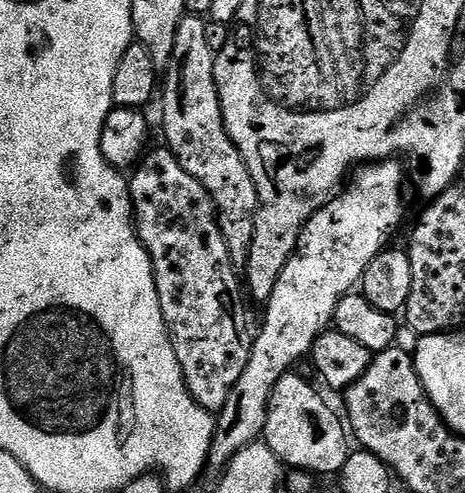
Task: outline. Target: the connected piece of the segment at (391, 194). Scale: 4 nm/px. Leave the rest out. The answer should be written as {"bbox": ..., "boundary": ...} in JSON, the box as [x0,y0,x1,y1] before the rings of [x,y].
{"bbox":[209,160,403,467],"boundary":[[[380,160],[360,165],[350,175],[346,185],[303,227],[303,232],[299,235],[298,251],[292,254],[285,268],[281,268],[281,276],[277,276],[277,284],[273,284],[273,292],[265,303],[264,310],[267,311],[263,314],[263,327],[254,335],[249,364],[245,364],[245,372],[241,372],[237,388],[229,392],[225,408],[218,411],[209,459],[212,467],[226,467],[234,454],[262,439],[269,400],[273,396],[273,388],[277,388],[277,380],[281,380],[281,376],[285,376],[292,368],[298,367],[295,365],[302,358],[304,361],[310,355],[317,336],[321,336],[332,325],[337,304],[362,283],[367,265],[390,243],[387,241],[390,240],[391,233],[398,228],[399,221],[403,218],[403,170],[397,163],[395,160]]]}

